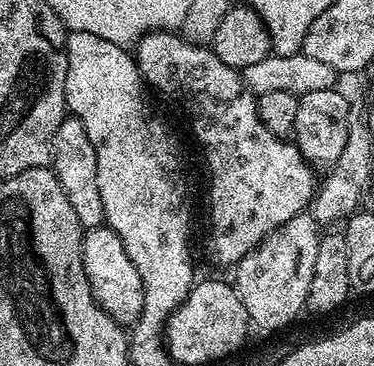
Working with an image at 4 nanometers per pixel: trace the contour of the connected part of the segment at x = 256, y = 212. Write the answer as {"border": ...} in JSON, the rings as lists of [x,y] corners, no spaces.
{"border":[[[151,31],[149,35],[143,35],[136,44],[136,62],[138,72],[146,80],[147,88],[154,90],[155,87],[160,94],[167,95],[170,99],[179,99],[182,102],[183,109],[190,114],[190,127],[194,130],[194,135],[198,138],[198,143],[202,146],[203,153],[206,154],[206,167],[210,170],[210,239],[214,242],[214,259],[216,262],[237,265],[247,253],[259,247],[273,231],[280,229],[280,225],[292,221],[292,217],[303,214],[313,204],[316,198],[315,168],[311,167],[302,158],[302,154],[293,142],[287,141],[276,133],[272,133],[268,129],[268,125],[264,125],[264,121],[260,121],[258,101],[254,92],[243,83],[241,74],[235,68],[224,65],[224,61],[220,61],[220,57],[216,57],[214,50],[201,43],[189,43],[189,41],[182,38],[181,34],[174,31]]]}

